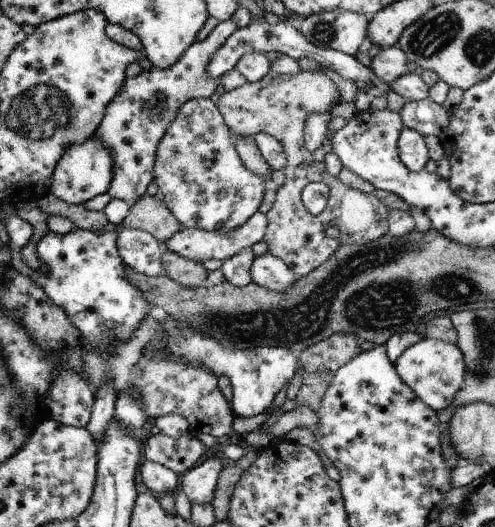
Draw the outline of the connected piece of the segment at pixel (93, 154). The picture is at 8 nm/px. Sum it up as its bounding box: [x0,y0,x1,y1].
[51,138,114,205]

